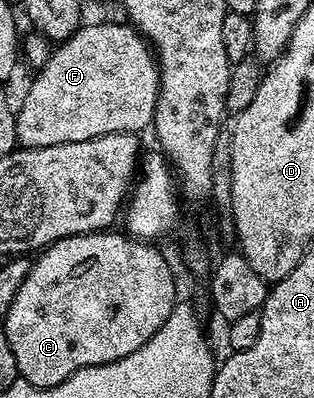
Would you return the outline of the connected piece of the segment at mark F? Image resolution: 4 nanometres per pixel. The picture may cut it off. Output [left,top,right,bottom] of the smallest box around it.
[16,25,160,148]

